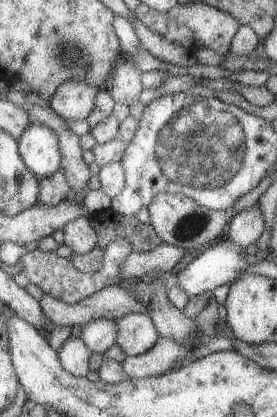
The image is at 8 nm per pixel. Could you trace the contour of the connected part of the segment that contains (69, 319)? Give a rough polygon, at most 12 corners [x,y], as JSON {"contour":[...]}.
{"contour":[[118,285],[72,305],[43,294],[39,306],[54,326],[116,321],[146,314],[147,304]]}

